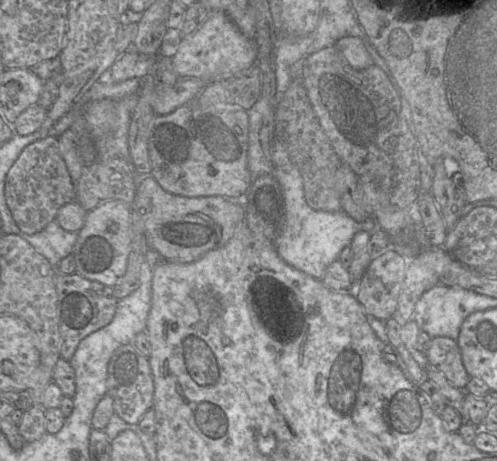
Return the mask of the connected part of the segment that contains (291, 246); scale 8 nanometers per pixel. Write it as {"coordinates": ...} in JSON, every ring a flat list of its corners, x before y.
{"coordinates":[[264,122,257,123,252,135,248,136,248,169,250,181,255,176,273,174,282,191,283,196,283,222,274,240,274,245,279,256,290,266,320,279,327,267,337,261,342,249,350,246,354,235,359,231,367,231,372,234,380,228,374,218,370,217,365,222,357,222,344,212,328,212,312,209,304,194,303,177,298,167,290,162,281,167,275,167,270,150,263,150,259,132]]}

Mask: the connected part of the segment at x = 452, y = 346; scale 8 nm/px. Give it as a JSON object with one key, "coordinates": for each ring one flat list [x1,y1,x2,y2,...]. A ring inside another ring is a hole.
{"coordinates":[[443,336,432,338,426,356,429,364,443,373,454,387,465,389,470,376,463,365,461,351,456,340]]}

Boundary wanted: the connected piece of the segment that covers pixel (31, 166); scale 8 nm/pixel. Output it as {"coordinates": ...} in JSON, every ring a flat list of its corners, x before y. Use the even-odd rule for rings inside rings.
{"coordinates":[[48,135,23,149,6,175,4,196,15,224,28,235,43,230,62,206,76,199,76,187,61,156,58,138]]}

